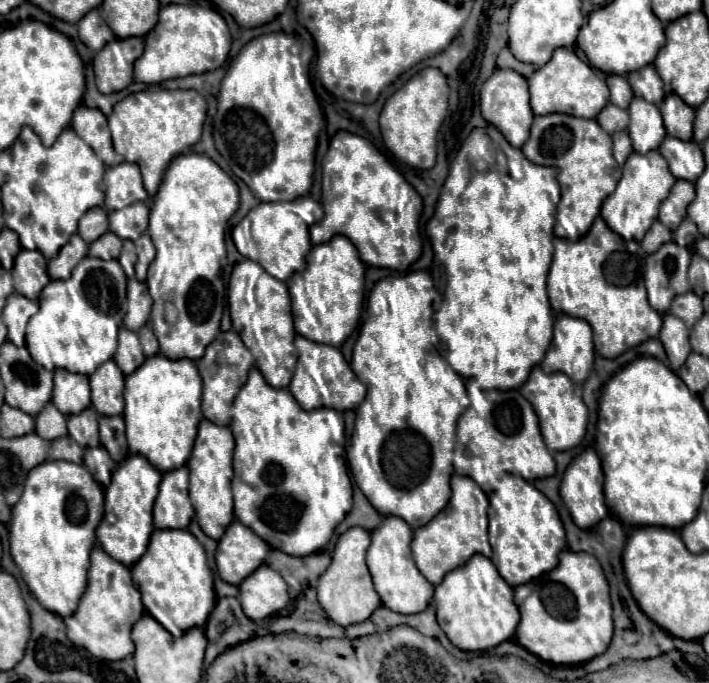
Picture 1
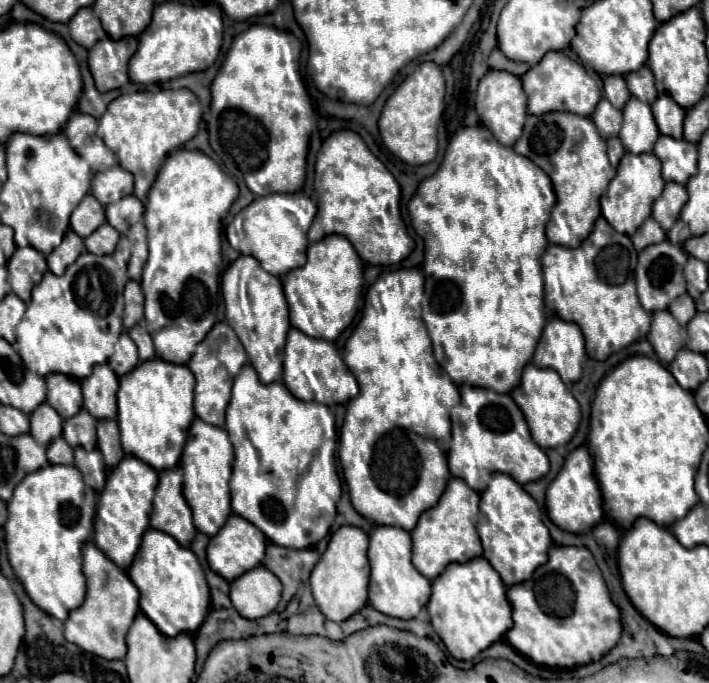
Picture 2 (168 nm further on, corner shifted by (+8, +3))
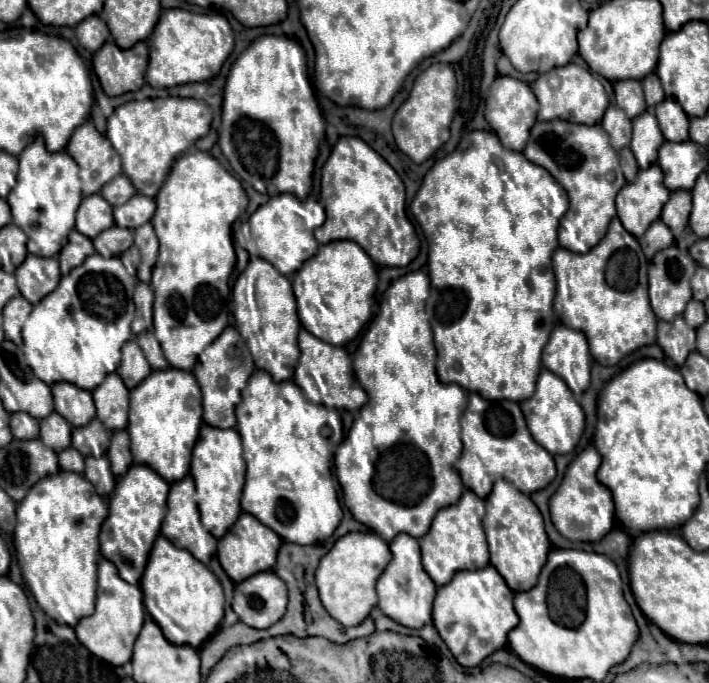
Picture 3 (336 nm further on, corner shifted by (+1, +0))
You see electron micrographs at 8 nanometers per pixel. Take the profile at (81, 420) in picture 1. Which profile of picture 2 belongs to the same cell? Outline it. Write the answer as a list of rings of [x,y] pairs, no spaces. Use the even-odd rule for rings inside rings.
[[[80,409],[72,419],[64,421],[62,437],[72,447],[84,447],[86,451],[92,451],[96,447],[96,419],[88,415],[88,411]]]

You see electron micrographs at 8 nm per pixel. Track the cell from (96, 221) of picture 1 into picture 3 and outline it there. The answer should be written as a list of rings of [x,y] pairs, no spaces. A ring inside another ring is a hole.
[[[93,194],[83,198],[79,210],[77,210],[77,218],[75,218],[75,228],[87,236],[87,238],[95,238],[99,232],[111,228],[113,222],[113,214],[111,214],[111,204],[101,198],[101,194]]]

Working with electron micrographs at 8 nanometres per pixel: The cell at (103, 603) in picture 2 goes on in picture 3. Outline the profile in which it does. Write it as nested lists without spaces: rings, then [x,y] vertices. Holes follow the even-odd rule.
[[[101,558],[95,612],[91,616],[83,618],[75,626],[75,634],[77,634],[79,642],[97,658],[101,658],[113,666],[123,666],[131,660],[133,644],[139,636],[143,620],[145,620],[145,606],[143,606],[141,588],[135,584],[123,582],[123,578],[119,578],[115,566],[111,562],[107,562],[105,558]]]

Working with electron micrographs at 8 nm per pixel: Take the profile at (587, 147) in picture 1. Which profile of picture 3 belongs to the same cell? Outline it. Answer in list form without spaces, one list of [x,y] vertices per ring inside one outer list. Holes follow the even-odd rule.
[[[563,120],[537,122],[531,128],[531,138],[523,154],[527,160],[543,166],[569,194],[569,210],[559,226],[559,246],[587,254],[587,250],[605,236],[607,226],[615,216],[615,196],[625,186],[619,156],[611,148],[607,132],[601,126],[571,124]]]

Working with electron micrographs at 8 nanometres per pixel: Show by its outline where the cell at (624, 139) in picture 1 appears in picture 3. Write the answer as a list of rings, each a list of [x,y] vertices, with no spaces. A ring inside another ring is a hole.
[[[623,148],[623,150],[619,152],[619,158],[621,158],[621,170],[623,170],[627,182],[633,182],[633,180],[635,180],[635,174],[639,172],[639,166],[637,166],[637,162],[635,162],[635,156],[631,154],[629,148]]]

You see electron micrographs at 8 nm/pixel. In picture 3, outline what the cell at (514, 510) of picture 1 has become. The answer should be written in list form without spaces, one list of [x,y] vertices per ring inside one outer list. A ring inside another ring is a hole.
[[[495,480],[493,490],[485,500],[485,510],[487,512],[483,518],[483,528],[487,534],[491,566],[497,568],[497,572],[513,592],[531,590],[551,548],[541,512],[523,492],[515,490],[515,486],[511,486],[511,482],[507,480]]]

